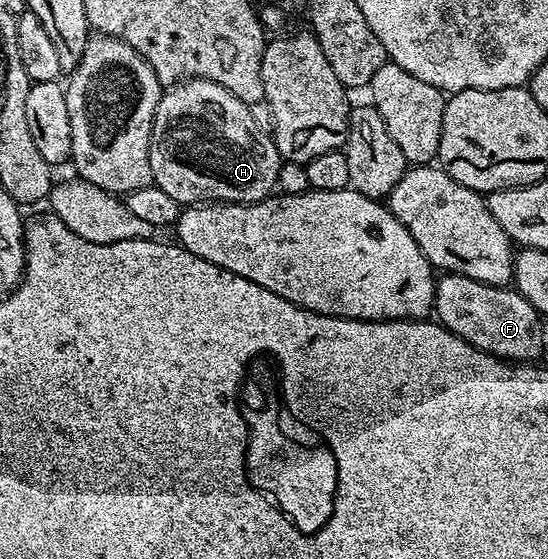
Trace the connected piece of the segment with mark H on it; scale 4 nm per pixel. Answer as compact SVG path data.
M183 80L162 91L151 130L153 183L182 206L202 202L254 204L277 188L282 158L277 143L251 118L251 110L210 80Z

